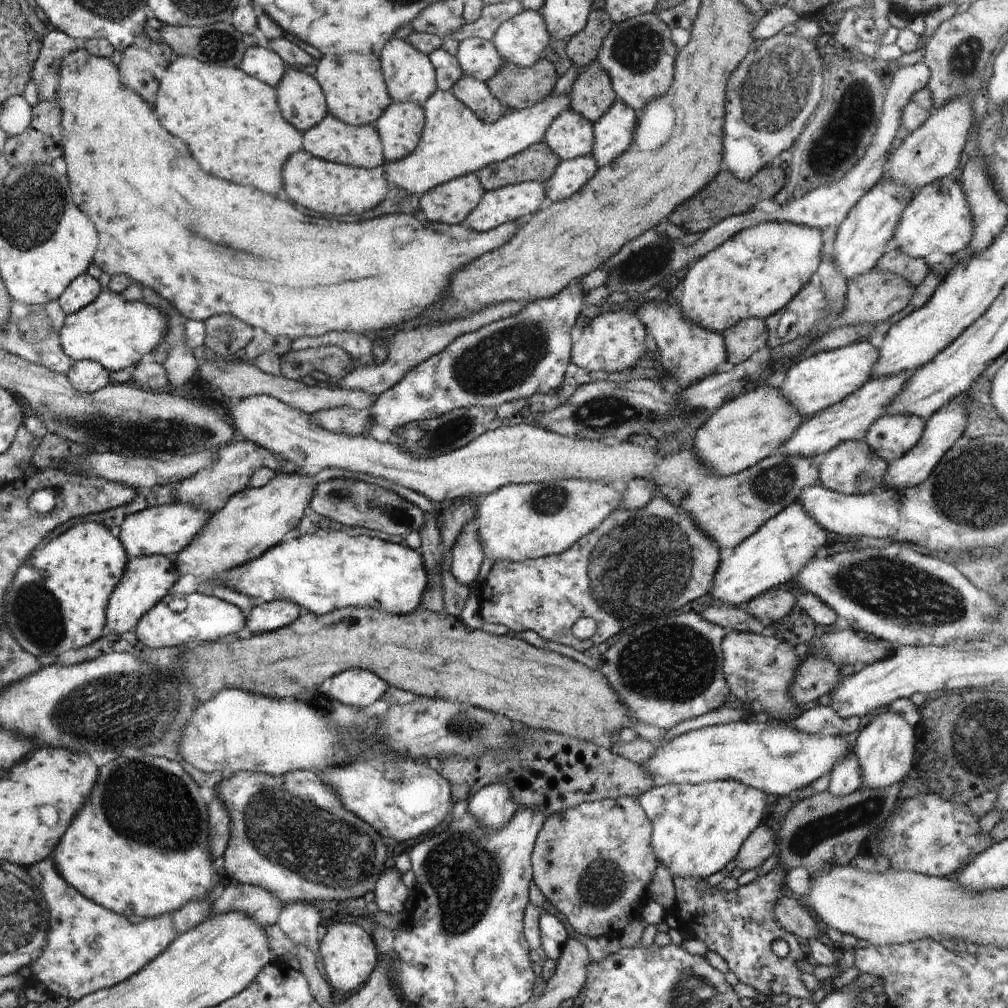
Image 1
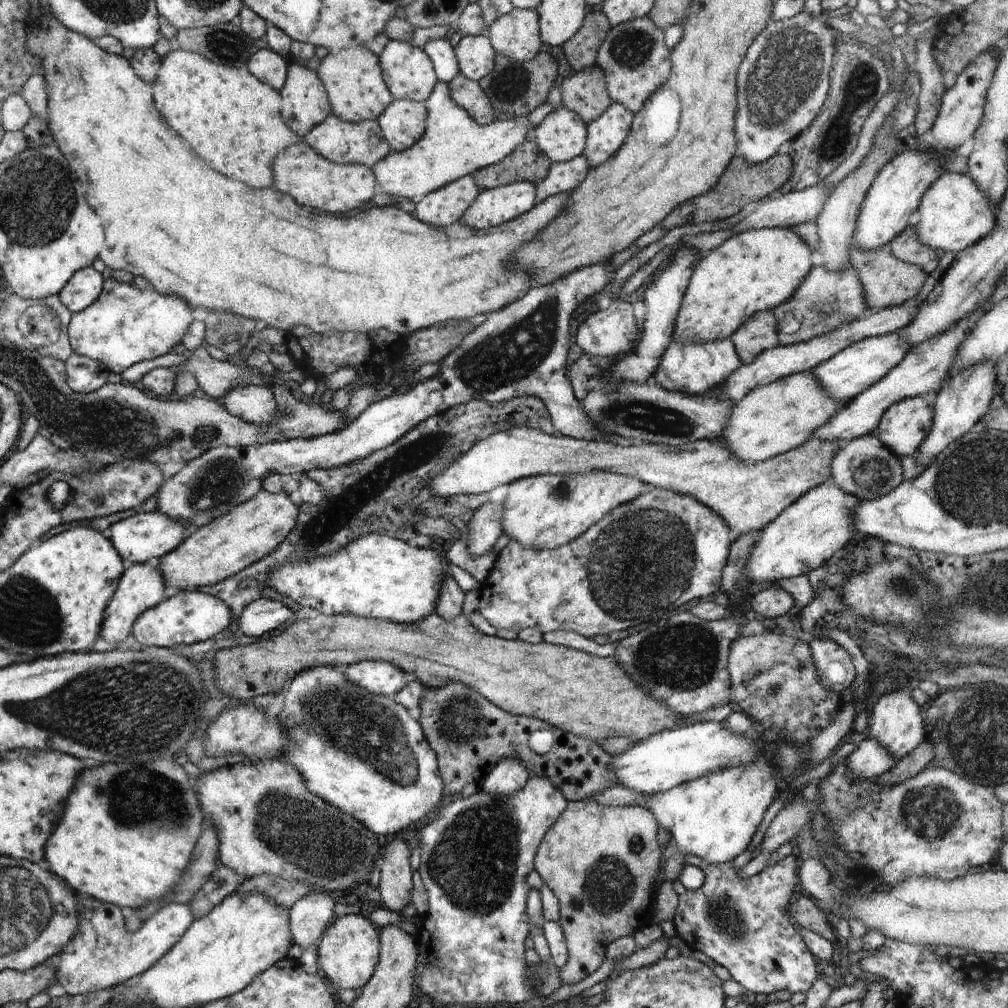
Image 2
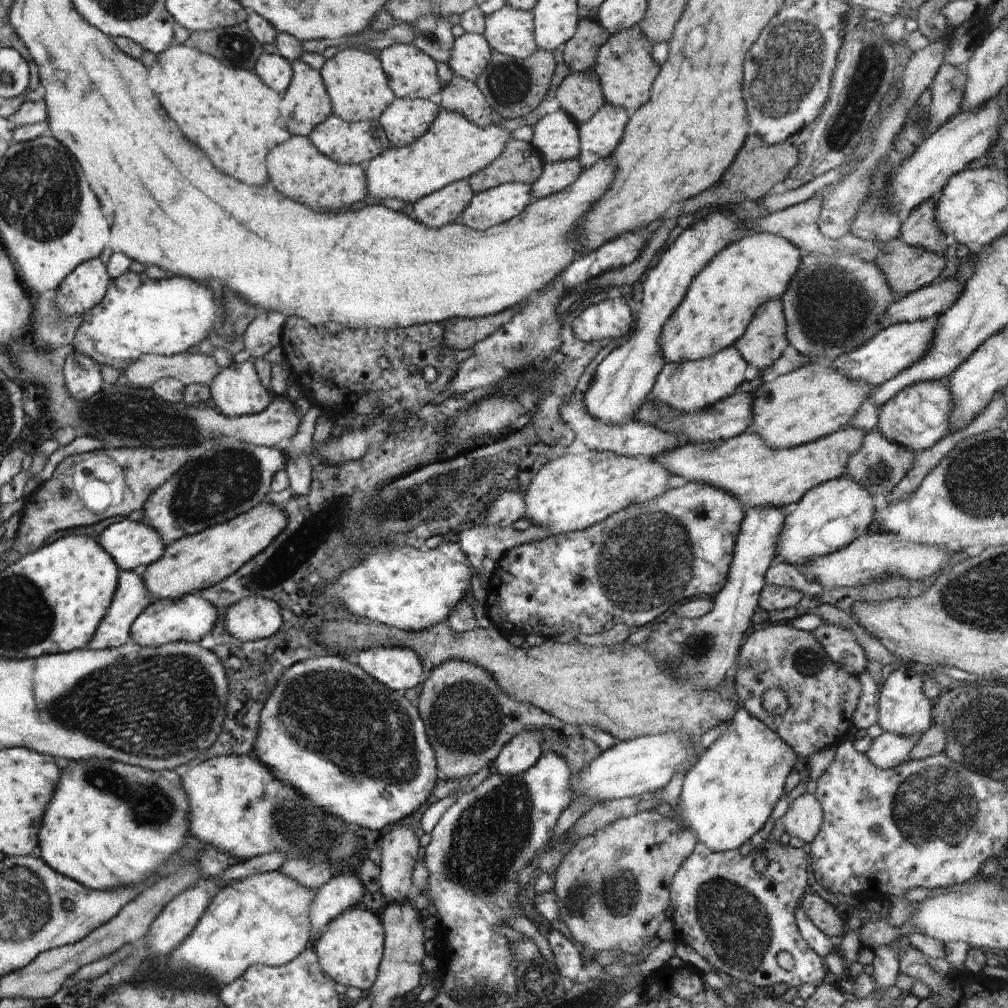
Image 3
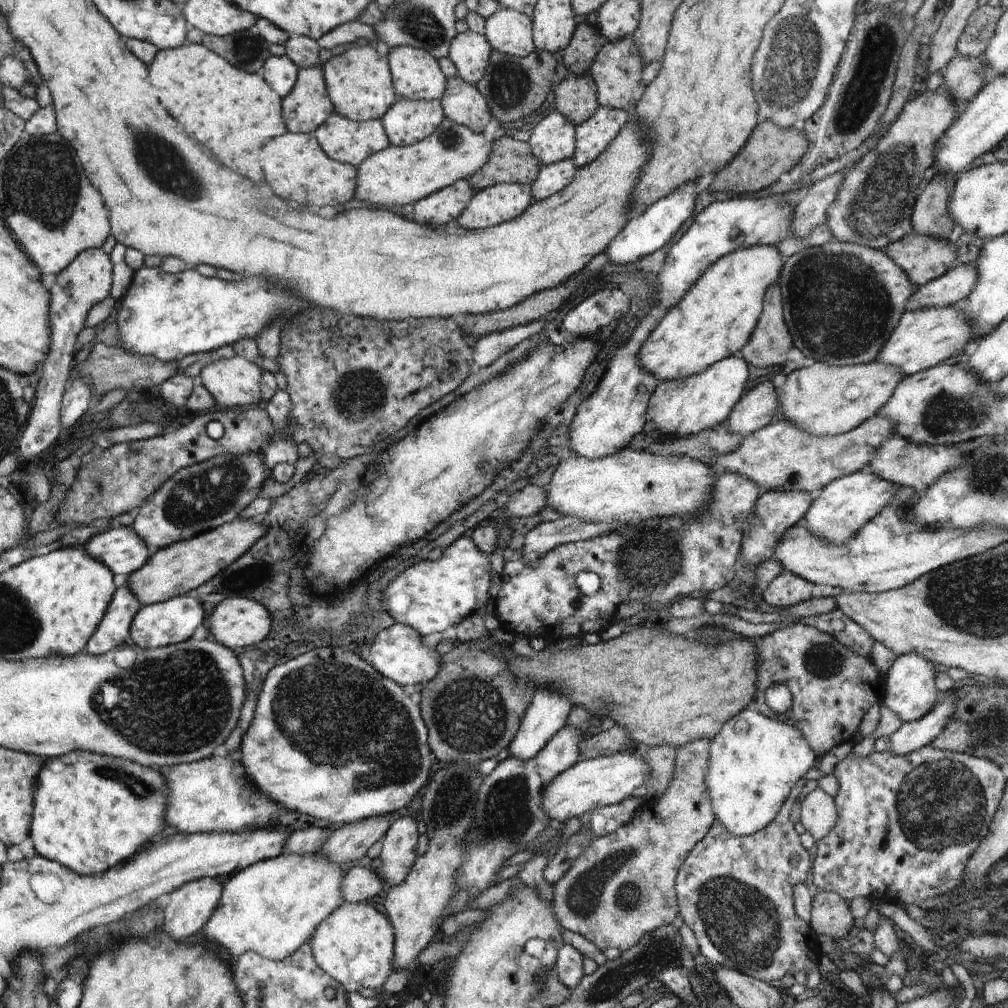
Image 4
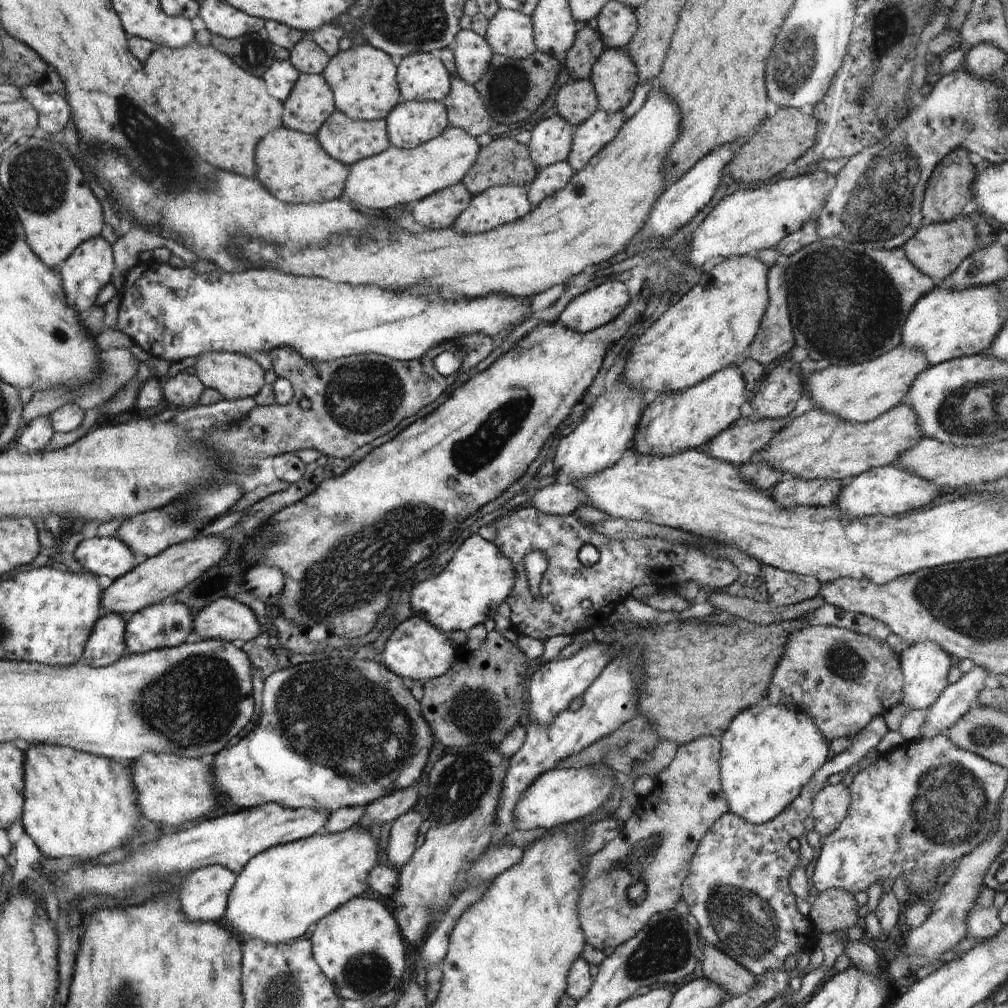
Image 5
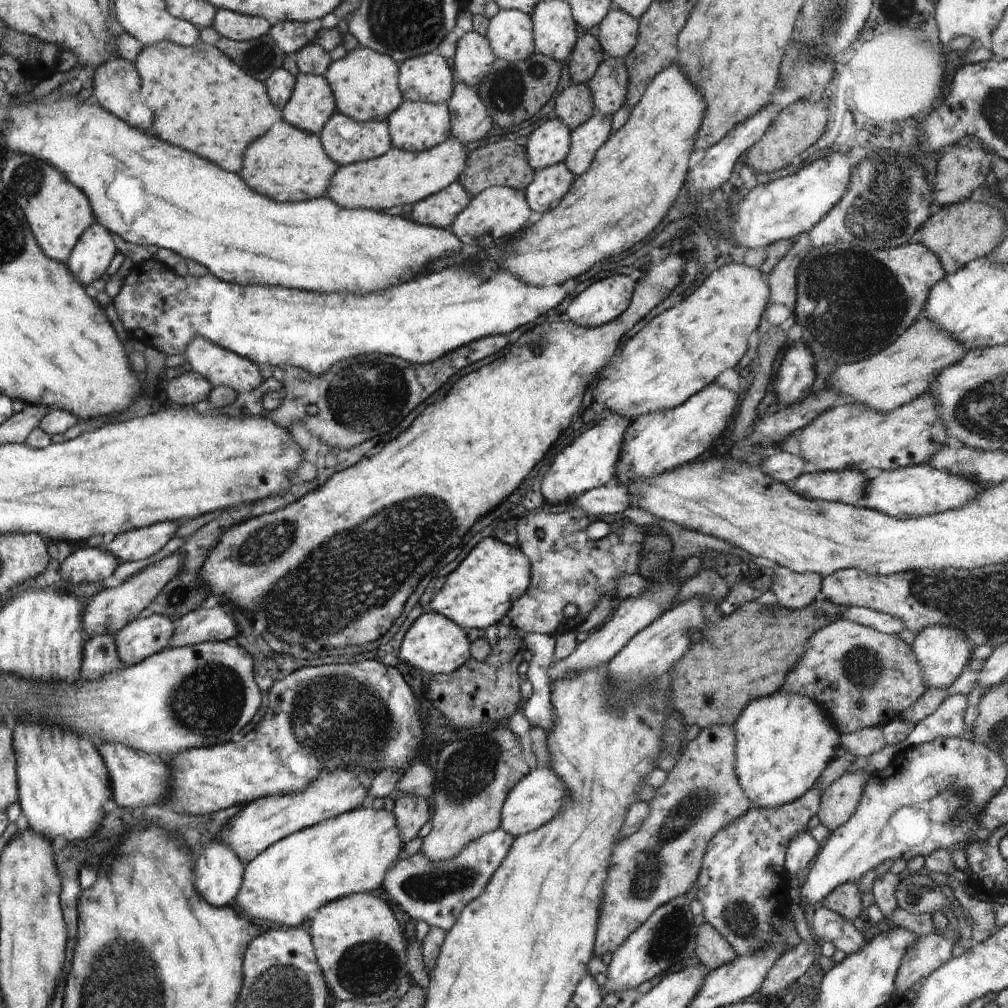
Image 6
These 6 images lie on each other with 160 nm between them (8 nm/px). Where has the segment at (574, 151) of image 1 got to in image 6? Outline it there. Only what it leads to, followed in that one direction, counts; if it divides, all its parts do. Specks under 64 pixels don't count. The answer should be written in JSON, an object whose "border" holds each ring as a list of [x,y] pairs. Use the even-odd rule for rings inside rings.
{"border":[[[552,119],[538,126],[527,136],[528,164],[536,171],[564,163],[571,145],[571,131],[560,119]]]}

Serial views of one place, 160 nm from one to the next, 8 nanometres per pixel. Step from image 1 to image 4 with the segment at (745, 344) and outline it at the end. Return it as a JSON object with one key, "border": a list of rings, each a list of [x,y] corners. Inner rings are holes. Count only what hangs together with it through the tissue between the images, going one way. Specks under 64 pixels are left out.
{"border":[[[777,283],[766,290],[762,310],[750,341],[741,349],[744,360],[761,368],[784,366],[793,343],[785,324],[781,289]]]}

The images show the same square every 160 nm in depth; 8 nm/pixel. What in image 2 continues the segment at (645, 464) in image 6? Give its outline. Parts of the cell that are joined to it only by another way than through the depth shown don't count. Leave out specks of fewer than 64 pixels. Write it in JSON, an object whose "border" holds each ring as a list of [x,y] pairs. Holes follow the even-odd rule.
{"border":[[[674,339],[662,355],[653,381],[669,391],[685,395],[706,395],[720,388],[725,380],[743,365],[732,345],[732,339],[720,339],[700,344]]]}

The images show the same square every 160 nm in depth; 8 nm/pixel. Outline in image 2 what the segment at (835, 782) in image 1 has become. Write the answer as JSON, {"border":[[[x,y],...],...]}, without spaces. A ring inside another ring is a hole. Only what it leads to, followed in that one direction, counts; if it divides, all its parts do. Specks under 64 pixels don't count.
{"border":[[[862,739],[858,745],[846,760],[851,776],[858,780],[879,779],[897,763],[897,758],[890,755],[877,740]]]}

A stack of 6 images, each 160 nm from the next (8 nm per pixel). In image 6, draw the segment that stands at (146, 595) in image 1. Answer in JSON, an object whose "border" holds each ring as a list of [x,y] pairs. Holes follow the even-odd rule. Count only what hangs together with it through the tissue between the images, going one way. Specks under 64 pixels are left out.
{"border":[[[106,634],[90,637],[83,651],[81,679],[97,681],[104,675],[116,672],[121,664],[114,637]]]}

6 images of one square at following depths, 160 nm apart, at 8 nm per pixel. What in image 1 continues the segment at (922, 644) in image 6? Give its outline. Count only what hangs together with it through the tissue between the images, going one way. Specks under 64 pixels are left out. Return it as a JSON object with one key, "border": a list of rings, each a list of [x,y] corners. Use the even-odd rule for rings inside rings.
{"border":[[[888,709],[877,715],[859,732],[853,748],[861,766],[862,787],[880,790],[904,780],[914,764],[915,744],[913,726],[904,719],[903,714]]]}

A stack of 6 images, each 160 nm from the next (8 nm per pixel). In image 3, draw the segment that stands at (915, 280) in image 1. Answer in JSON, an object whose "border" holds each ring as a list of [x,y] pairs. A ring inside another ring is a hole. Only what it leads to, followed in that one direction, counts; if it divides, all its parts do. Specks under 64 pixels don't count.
{"border":[[[935,199],[924,201],[911,210],[909,215],[903,216],[899,239],[903,243],[945,255],[953,239],[938,228],[935,206]]]}

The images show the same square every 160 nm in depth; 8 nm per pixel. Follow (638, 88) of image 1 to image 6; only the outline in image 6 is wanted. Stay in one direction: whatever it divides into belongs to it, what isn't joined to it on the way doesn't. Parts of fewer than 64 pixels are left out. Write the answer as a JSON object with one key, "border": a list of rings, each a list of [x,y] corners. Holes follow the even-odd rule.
{"border":[[[606,55],[596,74],[587,82],[596,110],[605,115],[614,115],[625,104],[628,83],[625,61]]]}

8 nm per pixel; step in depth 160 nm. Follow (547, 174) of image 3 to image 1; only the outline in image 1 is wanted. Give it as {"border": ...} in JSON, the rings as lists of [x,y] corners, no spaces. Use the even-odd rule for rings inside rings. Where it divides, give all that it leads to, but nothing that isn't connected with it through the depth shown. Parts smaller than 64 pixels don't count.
{"border":[[[590,155],[560,161],[554,174],[543,183],[546,198],[564,200],[578,192],[596,174],[599,166]]]}

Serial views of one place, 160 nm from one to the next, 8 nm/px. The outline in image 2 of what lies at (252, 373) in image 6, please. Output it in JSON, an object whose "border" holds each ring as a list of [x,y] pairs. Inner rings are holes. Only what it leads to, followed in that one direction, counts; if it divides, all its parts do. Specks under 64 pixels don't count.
{"border":[[[244,382],[233,386],[223,396],[223,404],[229,413],[252,424],[265,425],[278,418],[273,392],[263,384]]]}

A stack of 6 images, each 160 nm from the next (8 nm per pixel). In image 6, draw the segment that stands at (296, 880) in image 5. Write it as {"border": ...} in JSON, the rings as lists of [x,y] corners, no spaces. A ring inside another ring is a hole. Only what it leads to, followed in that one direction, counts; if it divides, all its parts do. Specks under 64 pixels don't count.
{"border":[[[371,806],[356,808],[289,835],[256,856],[245,866],[243,887],[239,889],[233,905],[242,916],[264,927],[303,928],[313,912],[324,908],[324,904],[336,902],[350,894],[371,893],[378,889],[383,884],[386,872],[403,850],[404,840],[393,812],[374,810]]]}

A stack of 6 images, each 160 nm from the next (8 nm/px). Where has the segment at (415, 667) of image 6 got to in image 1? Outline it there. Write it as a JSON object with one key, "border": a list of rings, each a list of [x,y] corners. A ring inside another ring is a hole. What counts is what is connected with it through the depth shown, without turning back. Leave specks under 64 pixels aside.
{"border":[[[348,669],[324,680],[318,692],[330,700],[361,708],[370,708],[386,692],[388,684],[369,670]]]}

